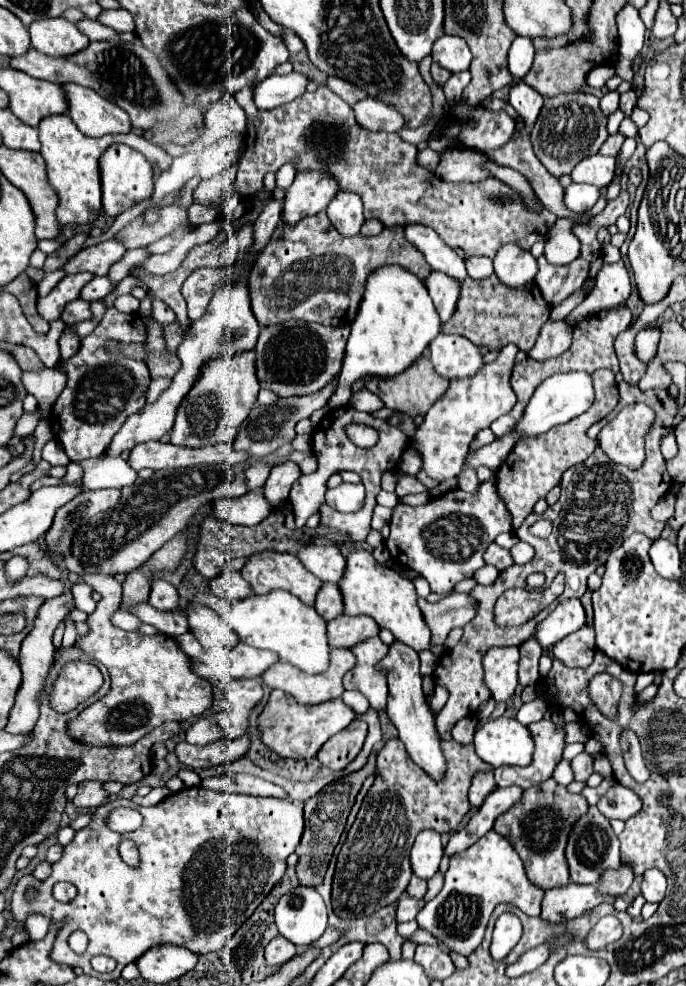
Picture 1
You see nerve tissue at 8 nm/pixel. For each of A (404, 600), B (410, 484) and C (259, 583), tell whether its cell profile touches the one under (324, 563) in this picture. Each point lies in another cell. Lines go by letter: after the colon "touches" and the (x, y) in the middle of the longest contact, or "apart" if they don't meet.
A: touches (344, 567)
B: apart
C: touches (308, 569)

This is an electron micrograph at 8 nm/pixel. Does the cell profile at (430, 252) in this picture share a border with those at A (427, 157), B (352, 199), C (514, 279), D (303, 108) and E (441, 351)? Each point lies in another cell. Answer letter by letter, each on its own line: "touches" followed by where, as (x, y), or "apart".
A: apart
B: apart
C: apart
D: touches (436, 233)
E: apart

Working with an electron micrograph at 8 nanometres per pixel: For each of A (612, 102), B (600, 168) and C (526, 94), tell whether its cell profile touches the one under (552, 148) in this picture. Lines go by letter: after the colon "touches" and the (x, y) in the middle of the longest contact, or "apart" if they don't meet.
A: touches (600, 110)
B: touches (582, 159)
C: touches (538, 113)

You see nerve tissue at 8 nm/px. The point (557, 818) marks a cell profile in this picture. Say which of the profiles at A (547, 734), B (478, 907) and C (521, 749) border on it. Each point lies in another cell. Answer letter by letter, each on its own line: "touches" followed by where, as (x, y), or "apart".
A: touches (538, 784)
B: touches (520, 858)
C: apart

